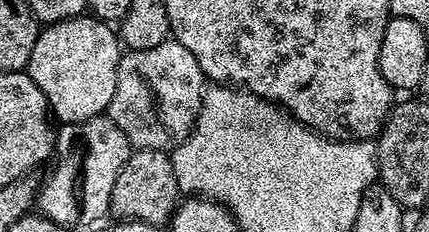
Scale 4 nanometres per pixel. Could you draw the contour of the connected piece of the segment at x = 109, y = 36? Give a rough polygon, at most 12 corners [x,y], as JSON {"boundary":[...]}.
{"boundary":[[93,16],[39,29],[28,73],[59,123],[109,111],[123,53]]}

